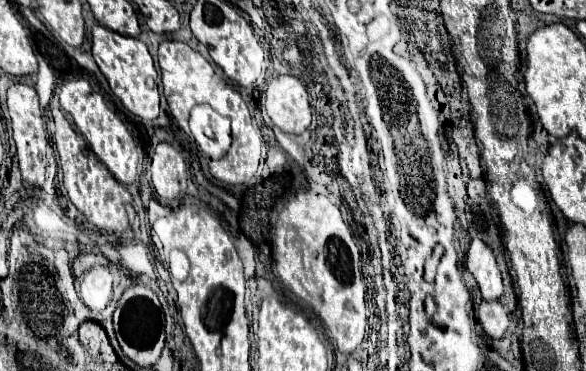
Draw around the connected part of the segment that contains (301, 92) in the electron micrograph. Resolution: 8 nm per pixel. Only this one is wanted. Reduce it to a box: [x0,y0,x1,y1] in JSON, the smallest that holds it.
[265,75,311,135]

